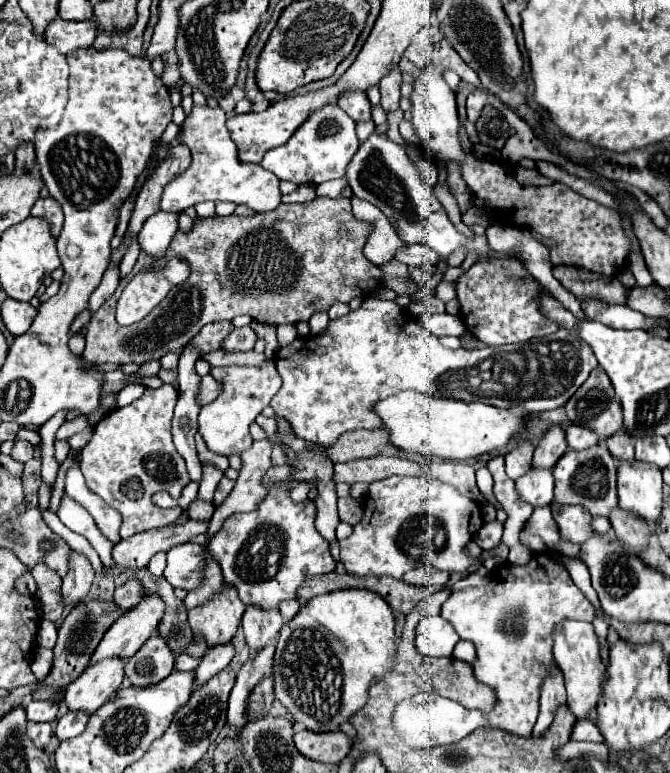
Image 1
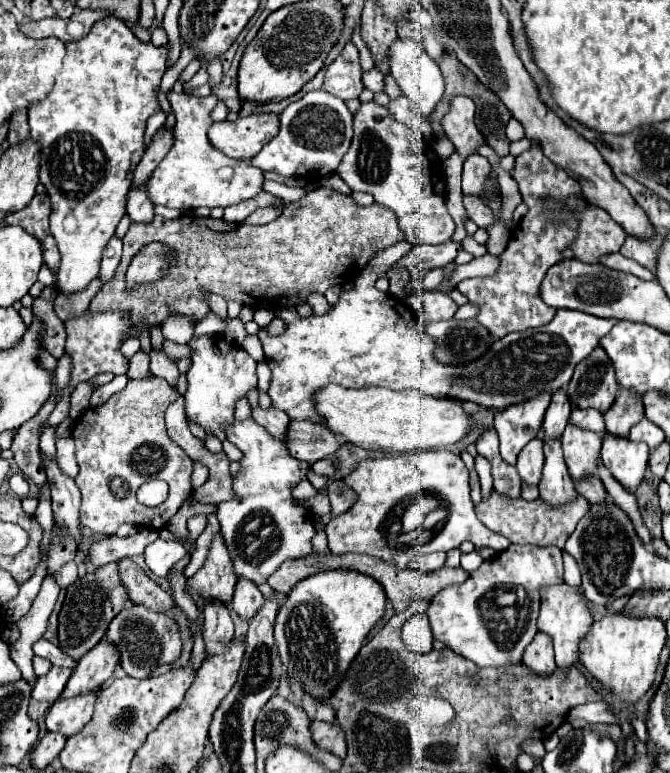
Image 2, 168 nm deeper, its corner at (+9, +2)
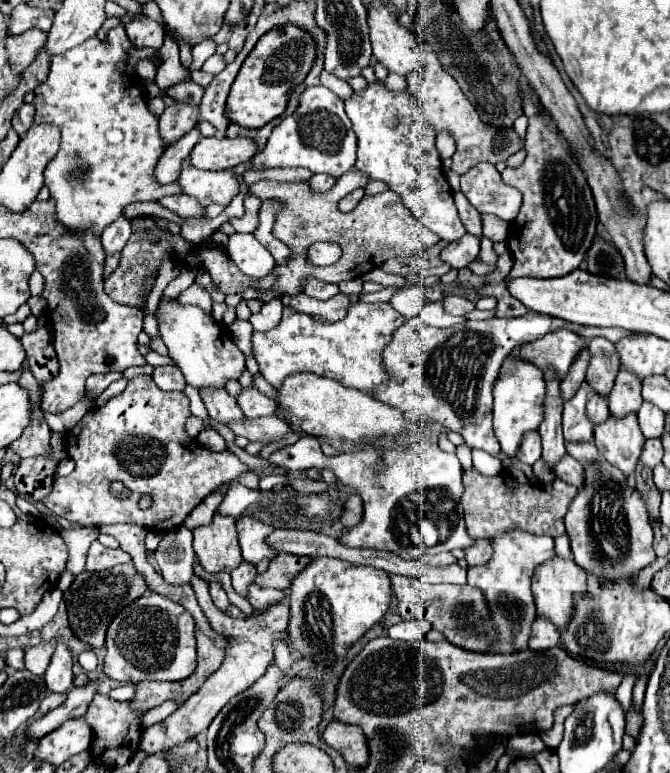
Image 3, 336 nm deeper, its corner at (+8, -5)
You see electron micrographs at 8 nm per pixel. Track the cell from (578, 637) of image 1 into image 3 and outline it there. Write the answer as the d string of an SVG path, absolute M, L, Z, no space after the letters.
M553 557L547 563L541 563L533 573L533 597L537 605L537 613L549 617L551 623L559 625L559 631L565 629L569 623L569 615L573 613L573 593L587 591L587 573L573 559Z

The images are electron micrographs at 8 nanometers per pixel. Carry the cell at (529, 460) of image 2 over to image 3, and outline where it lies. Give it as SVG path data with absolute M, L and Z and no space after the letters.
M527 431L521 437L521 445L519 445L519 451L515 457L527 465L533 465L541 457L541 435L539 435L539 431Z

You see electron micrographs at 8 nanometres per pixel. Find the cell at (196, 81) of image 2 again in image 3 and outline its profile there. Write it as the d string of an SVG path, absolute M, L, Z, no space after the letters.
M211 55L207 61L205 61L205 65L203 65L203 71L207 71L207 73L213 73L213 75L217 75L217 73L221 73L223 69L225 69L225 59L223 59L223 55Z

